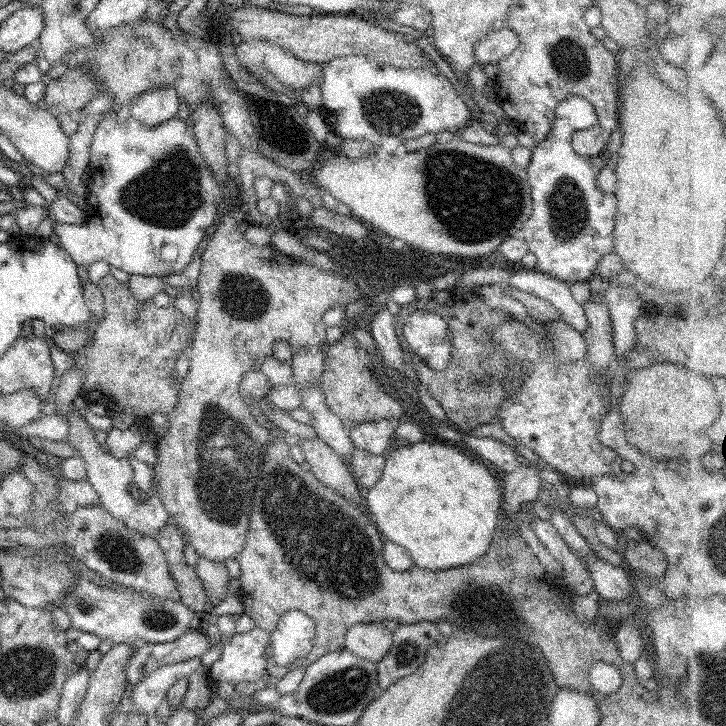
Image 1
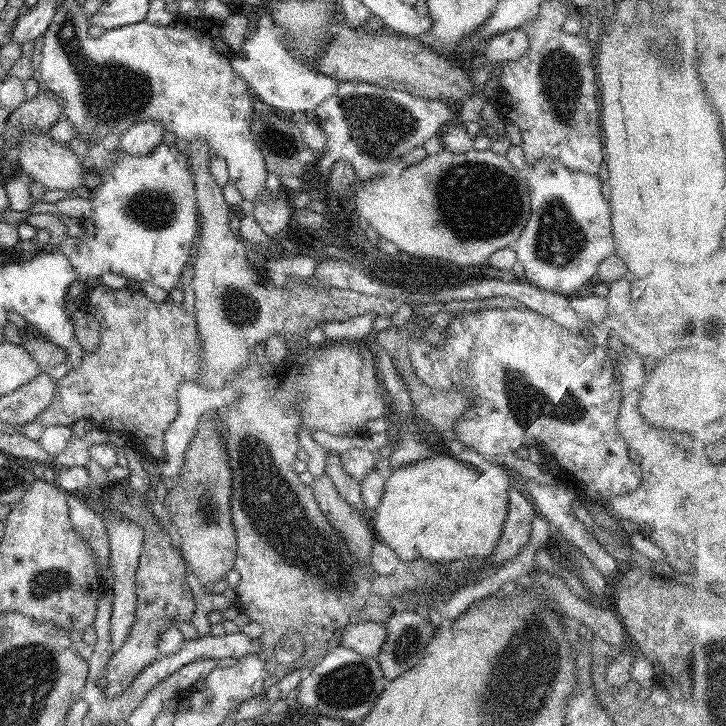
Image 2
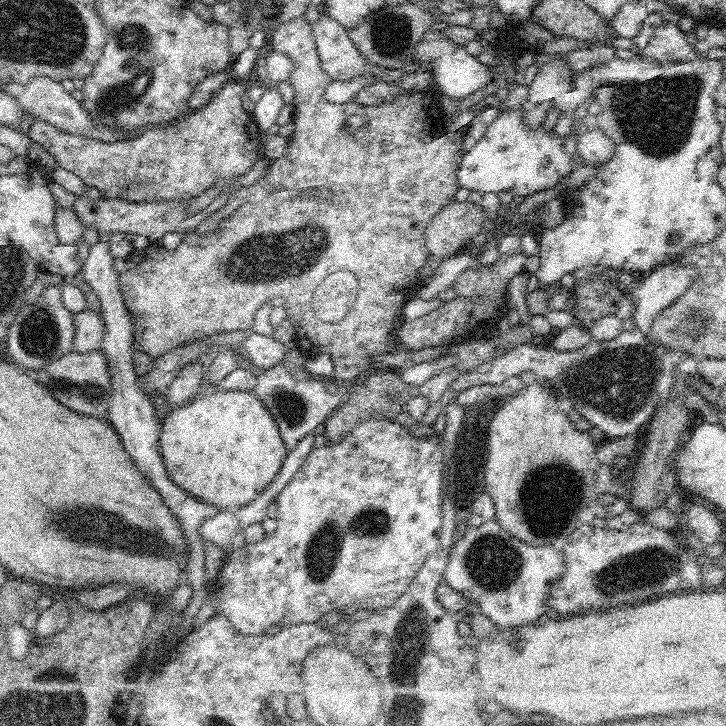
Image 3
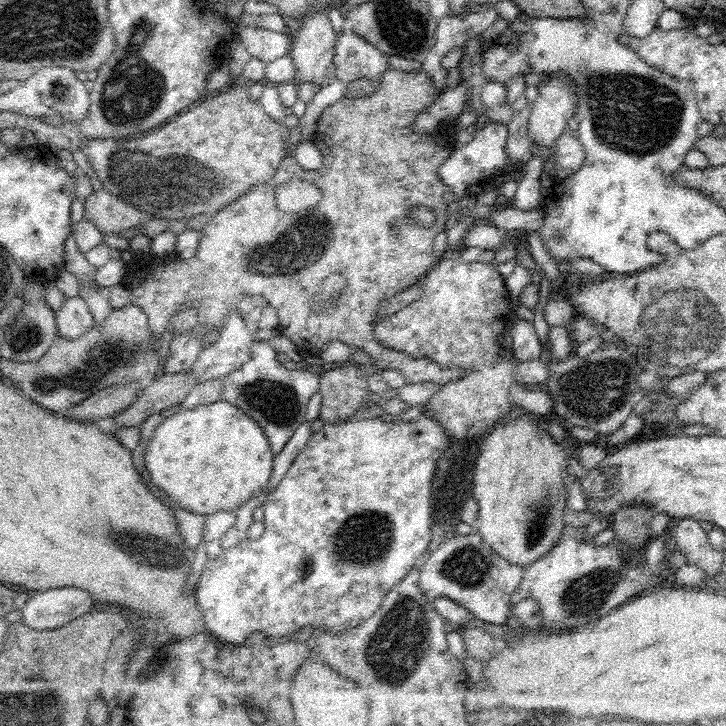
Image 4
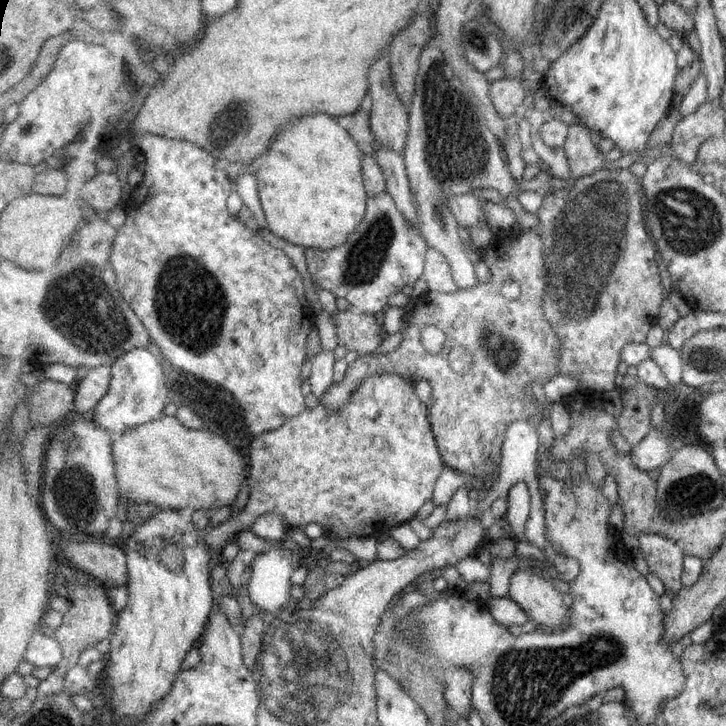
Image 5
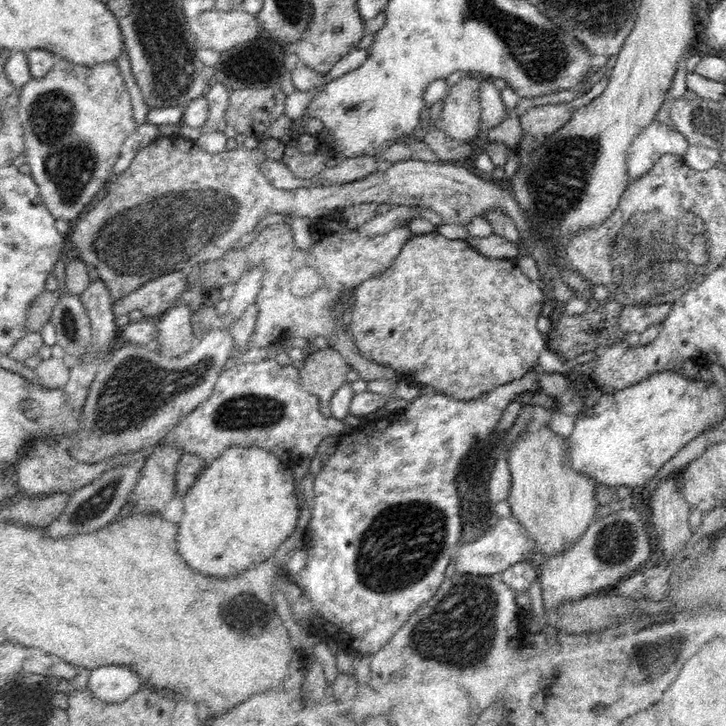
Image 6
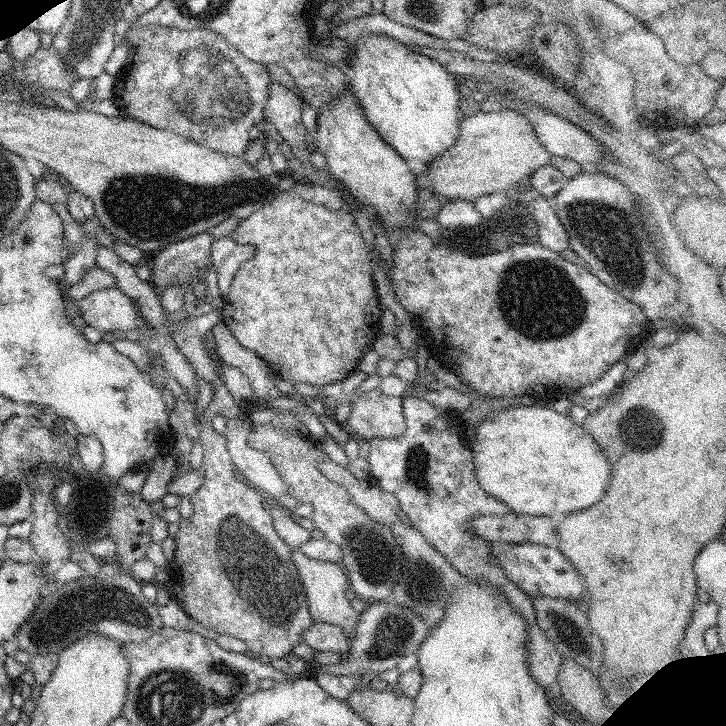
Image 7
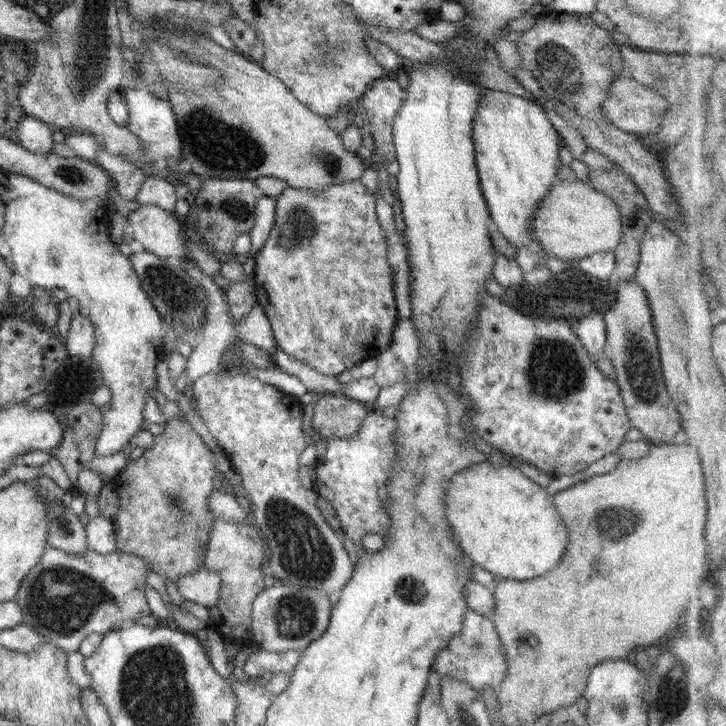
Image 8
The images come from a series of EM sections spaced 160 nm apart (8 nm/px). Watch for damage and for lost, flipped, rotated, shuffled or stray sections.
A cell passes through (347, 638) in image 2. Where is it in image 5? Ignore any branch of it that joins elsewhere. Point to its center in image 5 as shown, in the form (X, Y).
(507, 94)

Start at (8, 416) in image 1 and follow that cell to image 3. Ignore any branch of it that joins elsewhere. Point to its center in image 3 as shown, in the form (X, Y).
(339, 59)

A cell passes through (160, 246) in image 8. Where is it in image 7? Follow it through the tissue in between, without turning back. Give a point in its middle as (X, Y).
(109, 310)

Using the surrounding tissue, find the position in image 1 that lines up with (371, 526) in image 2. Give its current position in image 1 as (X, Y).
(377, 518)

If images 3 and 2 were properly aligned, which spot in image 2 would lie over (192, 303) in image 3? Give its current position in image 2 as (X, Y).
(302, 554)

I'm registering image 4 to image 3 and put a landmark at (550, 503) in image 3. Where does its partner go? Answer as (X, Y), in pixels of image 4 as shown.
(537, 508)

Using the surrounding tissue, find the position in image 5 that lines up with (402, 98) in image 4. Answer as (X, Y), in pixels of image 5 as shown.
(605, 478)

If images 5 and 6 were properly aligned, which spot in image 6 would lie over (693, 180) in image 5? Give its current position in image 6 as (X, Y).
(34, 178)

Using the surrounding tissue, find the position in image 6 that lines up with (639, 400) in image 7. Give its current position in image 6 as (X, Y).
(285, 630)

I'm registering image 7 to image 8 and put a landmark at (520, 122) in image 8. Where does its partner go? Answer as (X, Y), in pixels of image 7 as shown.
(419, 81)

